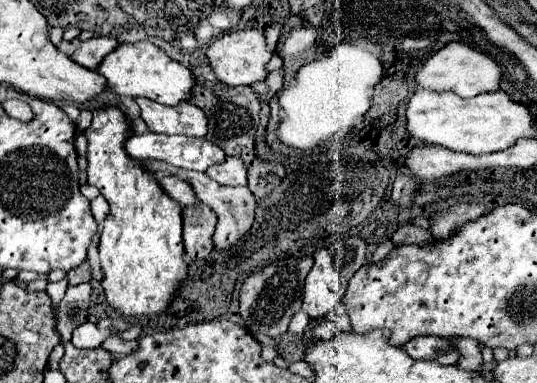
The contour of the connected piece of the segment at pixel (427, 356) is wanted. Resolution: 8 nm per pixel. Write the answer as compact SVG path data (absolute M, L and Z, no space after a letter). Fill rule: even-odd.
M416 336L404 344L404 350L416 360L436 360L440 364L458 364L460 352L448 338Z

